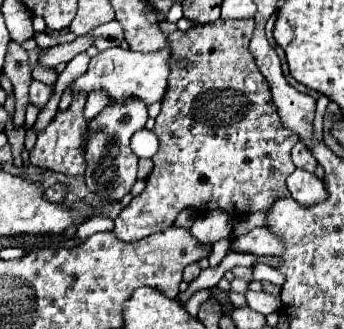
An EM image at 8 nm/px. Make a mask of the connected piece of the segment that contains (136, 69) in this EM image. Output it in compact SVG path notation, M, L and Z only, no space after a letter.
M119 46L107 48L91 58L87 72L73 82L73 92L89 94L93 90L105 90L113 100L125 100L127 96L137 96L145 100L145 104L161 102L169 84L169 56L171 50L167 46L159 52L147 52L147 54L123 50Z

